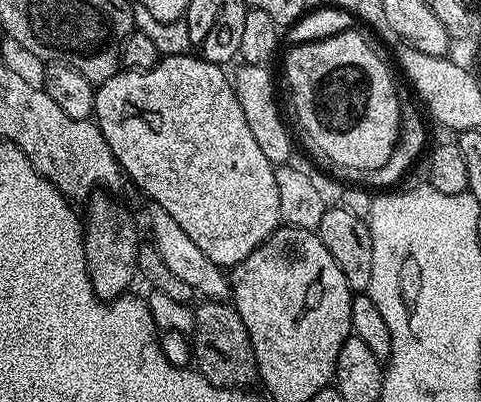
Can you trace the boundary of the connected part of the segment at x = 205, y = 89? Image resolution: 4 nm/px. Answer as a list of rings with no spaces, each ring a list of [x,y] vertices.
[[[194,53],[159,58],[154,67],[147,71],[119,70],[118,74],[113,75],[108,81],[97,84],[94,92],[93,118],[98,124],[100,133],[104,133],[119,168],[128,176],[129,182],[131,179],[151,199],[149,202],[153,206],[164,209],[164,213],[169,213],[176,221],[176,225],[180,225],[180,229],[184,229],[184,233],[188,233],[188,237],[196,241],[204,257],[216,261],[218,267],[232,269],[237,263],[244,261],[248,253],[255,251],[272,232],[278,230],[281,213],[279,190],[274,176],[275,164],[270,163],[268,157],[264,157],[260,145],[256,145],[256,137],[252,137],[252,129],[248,129],[248,121],[244,118],[244,109],[240,109],[240,101],[234,92],[231,76],[225,75],[222,71],[225,70],[219,64],[210,63]]]

